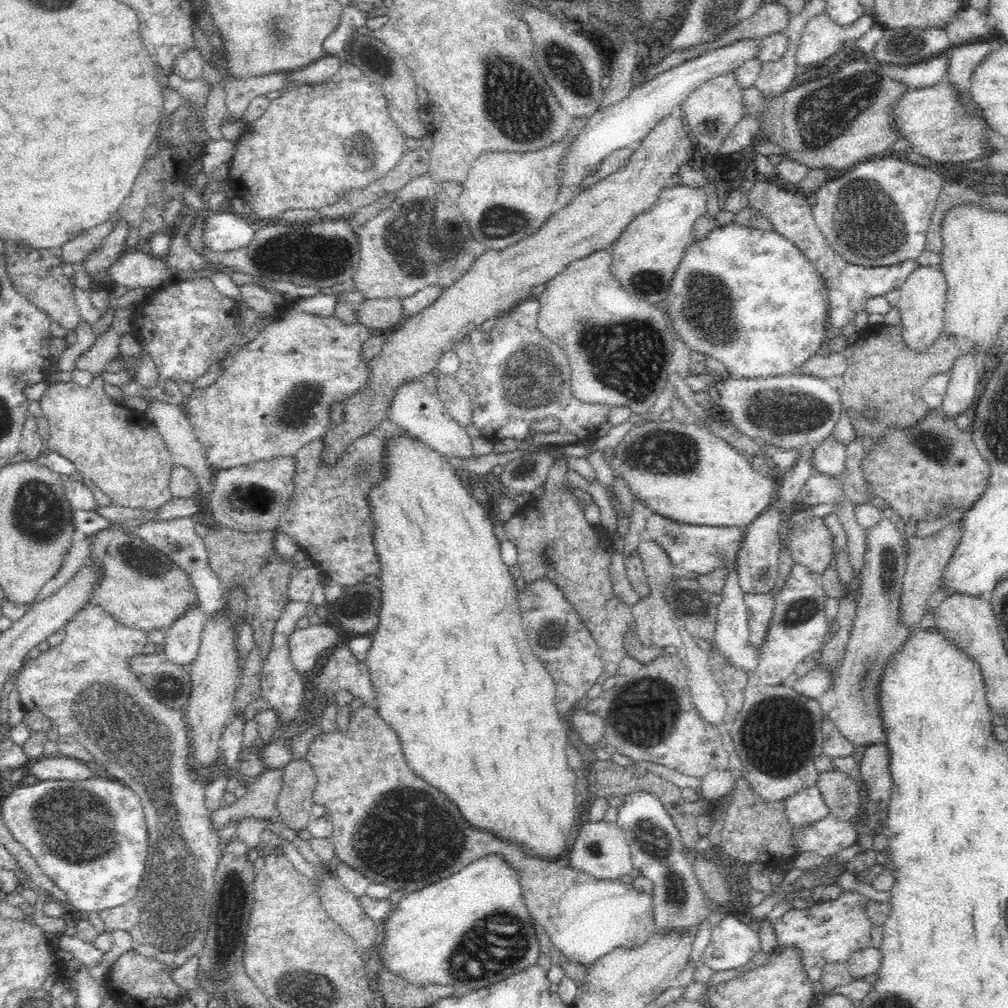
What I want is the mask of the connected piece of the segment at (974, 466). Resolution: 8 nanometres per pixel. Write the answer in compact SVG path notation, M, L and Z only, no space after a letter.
M929 412L911 427L889 428L884 436L870 446L864 455L862 466L863 480L868 484L869 490L874 496L885 500L892 510L896 510L904 524L908 520L932 521L960 508L968 511L988 486L989 464L980 456L970 431L961 431L954 419L941 412Z

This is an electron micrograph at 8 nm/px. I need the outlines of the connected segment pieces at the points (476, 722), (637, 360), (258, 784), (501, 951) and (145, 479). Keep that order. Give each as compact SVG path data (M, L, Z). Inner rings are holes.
M406 431L388 434L383 456L384 476L368 493L371 521L373 528L373 545L379 556L380 570L378 587L382 593L380 599L380 624L371 634L372 645L365 656L365 664L370 672L371 683L375 692L377 712L394 729L400 738L408 766L428 784L446 792L446 796L458 806L462 816L472 822L476 828L492 830L504 840L512 840L524 846L526 851L536 851L536 857L544 860L552 856L564 857L566 842L570 838L572 825L577 817L576 808L576 772L568 766L568 728L564 726L563 716L556 708L556 683L547 672L543 663L534 654L527 632L523 628L519 613L519 592L515 579L510 575L510 567L504 563L500 553L500 541L494 535L494 526L488 508L475 500L460 480L458 470L446 457L431 449L418 439L406 436Z
M607 249L592 253L574 260L558 276L544 284L544 291L537 297L540 301L537 325L539 331L561 348L570 360L571 391L578 400L585 404L624 406L634 414L644 414L654 407L659 394L669 385L668 375L675 372L674 364L670 361L675 343L670 320L658 304L630 294L620 282L616 282L616 278L610 274L613 256Z
M269 768L248 784L245 794L231 805L211 811L209 818L215 828L221 828L244 817L280 821L276 798L283 786L283 768Z
M484 856L446 880L428 884L418 892L406 893L382 923L384 934L380 957L383 966L418 986L437 984L452 985L458 991L478 990L536 965L540 958L541 948L536 940L532 916L522 900L520 874L500 856ZM456 942L465 942L465 950L456 952Z
M95 376L90 386L80 386L68 377L48 385L39 401L42 416L49 424L49 440L44 442L44 448L47 452L58 453L72 461L79 475L92 480L93 486L98 486L110 498L112 505L158 510L172 500L169 489L171 470L175 465L172 453L144 412L113 402L104 392L104 384L102 377Z

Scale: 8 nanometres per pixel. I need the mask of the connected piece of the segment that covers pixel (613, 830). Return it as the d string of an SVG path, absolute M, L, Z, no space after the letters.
M608 821L584 822L574 844L572 844L572 849L569 851L570 854L566 859L567 864L598 880L618 880L624 874L630 874L633 869L628 841L616 823Z

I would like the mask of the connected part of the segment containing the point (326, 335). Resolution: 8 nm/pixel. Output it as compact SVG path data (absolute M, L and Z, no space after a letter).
M292 307L275 320L272 320L268 326L264 327L254 337L254 340L248 341L242 348L239 348L235 356L233 356L232 365L217 378L217 381L210 386L195 389L190 397L186 397L183 404L185 414L192 425L194 434L205 452L208 466L212 466L216 470L222 470L238 468L238 466L258 462L258 460L268 460L280 456L295 456L301 448L311 443L312 440L324 436L328 427L333 424L328 414L330 406L332 404L342 404L342 402L348 397L351 397L356 391L363 391L367 387L371 361L361 358L361 348L362 343L369 337L368 329L367 326L360 324L360 322L358 324L343 324L339 318L333 315L316 316L306 314L299 310L299 308Z

